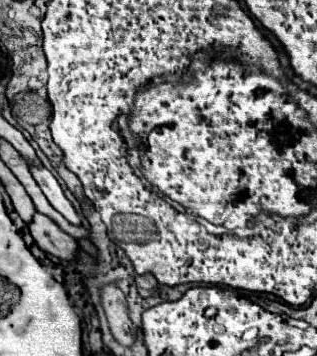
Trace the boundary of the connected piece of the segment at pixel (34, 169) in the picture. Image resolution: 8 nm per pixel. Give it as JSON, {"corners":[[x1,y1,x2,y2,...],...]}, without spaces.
{"corners":[[31,165,29,171,31,171,33,179,37,181,37,185,41,187,41,191,45,193,47,201,53,205,53,209,57,209,69,223,81,225,79,215,75,213,75,209,73,209,73,205,69,203,69,199,63,195,63,189,61,189,59,181,55,179,55,175,53,175,49,169,41,167,41,165]]}

